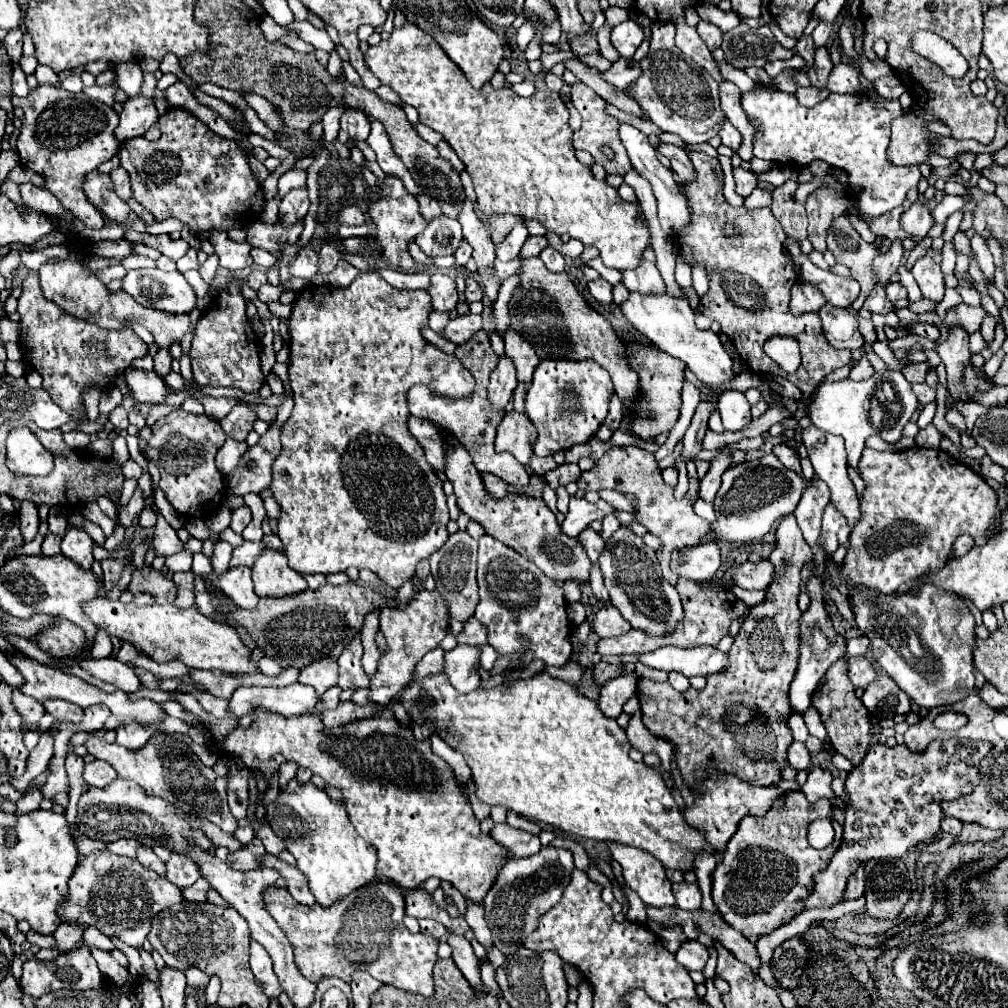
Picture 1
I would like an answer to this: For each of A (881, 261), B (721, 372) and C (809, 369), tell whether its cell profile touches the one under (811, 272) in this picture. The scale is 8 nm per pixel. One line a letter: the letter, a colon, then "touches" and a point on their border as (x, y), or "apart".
A: apart
B: apart
C: touches (795, 267)

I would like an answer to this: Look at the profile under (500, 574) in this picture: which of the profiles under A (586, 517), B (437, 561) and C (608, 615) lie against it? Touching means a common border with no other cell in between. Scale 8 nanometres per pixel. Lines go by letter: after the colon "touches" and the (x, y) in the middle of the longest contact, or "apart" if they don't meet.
A: apart
B: touches (476, 579)
C: apart

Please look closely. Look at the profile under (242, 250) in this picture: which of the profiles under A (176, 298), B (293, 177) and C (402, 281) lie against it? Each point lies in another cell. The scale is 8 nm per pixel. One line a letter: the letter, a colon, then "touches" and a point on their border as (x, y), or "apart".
A: apart
B: apart
C: apart

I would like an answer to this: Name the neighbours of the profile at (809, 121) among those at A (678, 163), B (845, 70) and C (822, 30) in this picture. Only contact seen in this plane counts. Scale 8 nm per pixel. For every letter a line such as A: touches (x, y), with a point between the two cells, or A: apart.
A: apart
B: touches (851, 93)
C: apart

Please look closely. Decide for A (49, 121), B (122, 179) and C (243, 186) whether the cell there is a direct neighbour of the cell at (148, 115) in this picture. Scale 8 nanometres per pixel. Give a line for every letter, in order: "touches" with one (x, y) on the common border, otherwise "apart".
A: touches (116, 127)
B: apart
C: touches (131, 138)

